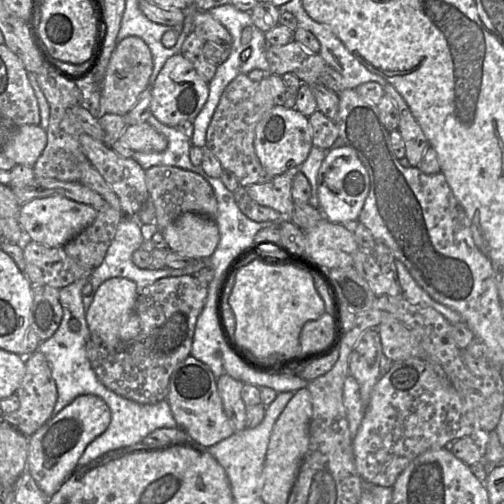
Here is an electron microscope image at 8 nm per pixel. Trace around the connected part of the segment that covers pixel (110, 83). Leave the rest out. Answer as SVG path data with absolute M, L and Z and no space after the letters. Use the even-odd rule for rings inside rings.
M137 36L119 41L113 50L100 89L102 113L126 115L136 104L140 94L149 86L153 71L153 58L147 44Z

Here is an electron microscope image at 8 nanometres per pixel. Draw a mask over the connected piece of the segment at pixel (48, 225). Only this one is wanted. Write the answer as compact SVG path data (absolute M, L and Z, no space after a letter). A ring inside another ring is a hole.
M64 196L35 198L20 207L18 222L31 241L48 247L63 247L93 223L98 211L90 205L70 200Z

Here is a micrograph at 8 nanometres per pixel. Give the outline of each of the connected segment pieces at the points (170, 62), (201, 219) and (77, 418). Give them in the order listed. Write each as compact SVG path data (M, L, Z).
M181 53L169 57L152 87L151 112L162 124L177 127L182 121L191 121L199 114L208 99L209 87L193 64Z
M184 213L161 230L170 251L192 259L209 259L220 234L216 221L196 213Z
M80 395L29 437L27 471L48 497L76 470L86 447L108 428L111 417L111 410L102 398Z

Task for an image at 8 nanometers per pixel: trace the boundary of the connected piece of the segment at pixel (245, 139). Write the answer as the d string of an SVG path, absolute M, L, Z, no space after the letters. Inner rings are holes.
M239 74L224 89L206 132L206 147L220 161L224 170L232 172L240 186L248 187L273 178L261 165L254 149L255 130L261 119L275 106L267 76L253 81Z

